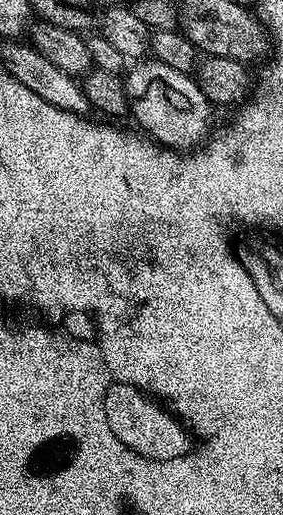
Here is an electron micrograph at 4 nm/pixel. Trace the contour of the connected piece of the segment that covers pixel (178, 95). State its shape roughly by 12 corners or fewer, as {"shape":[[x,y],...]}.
{"shape":[[153,59],[125,70],[129,116],[147,138],[197,150],[212,106],[191,74]]}

